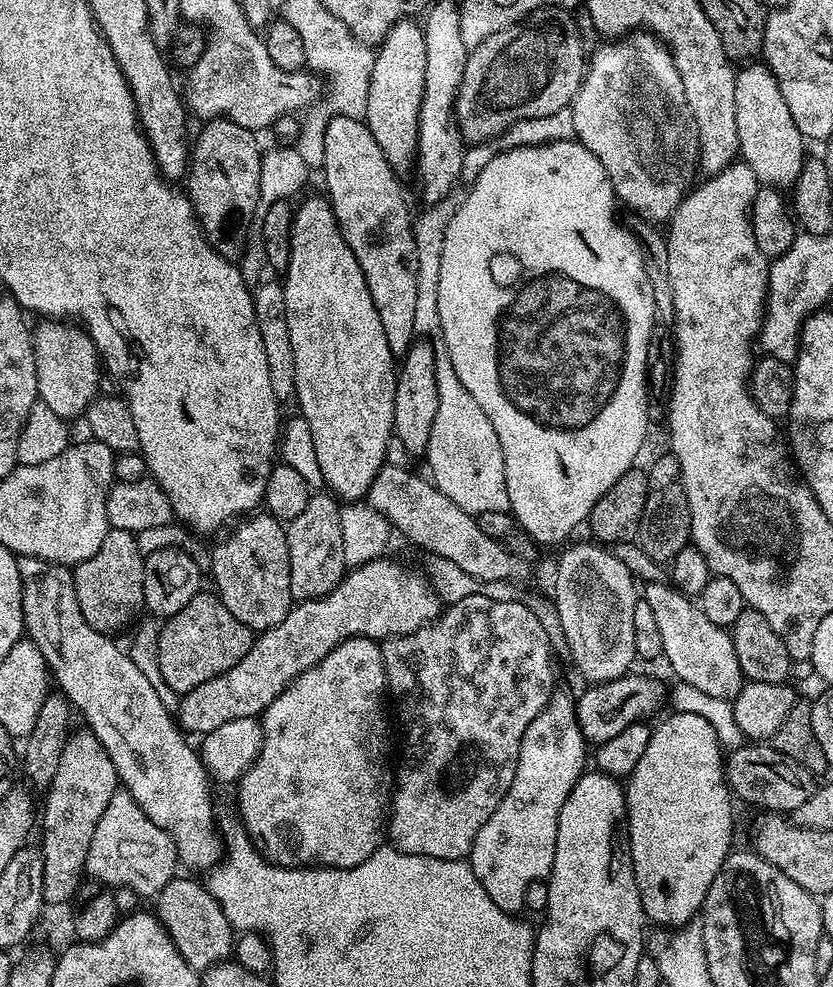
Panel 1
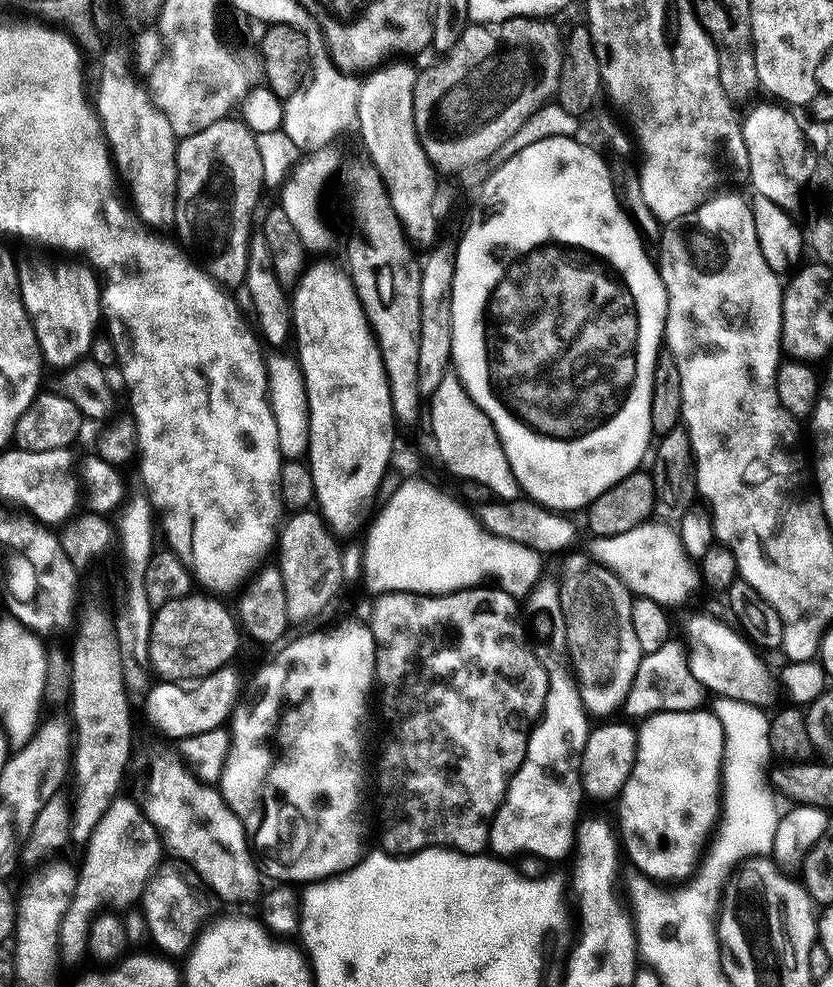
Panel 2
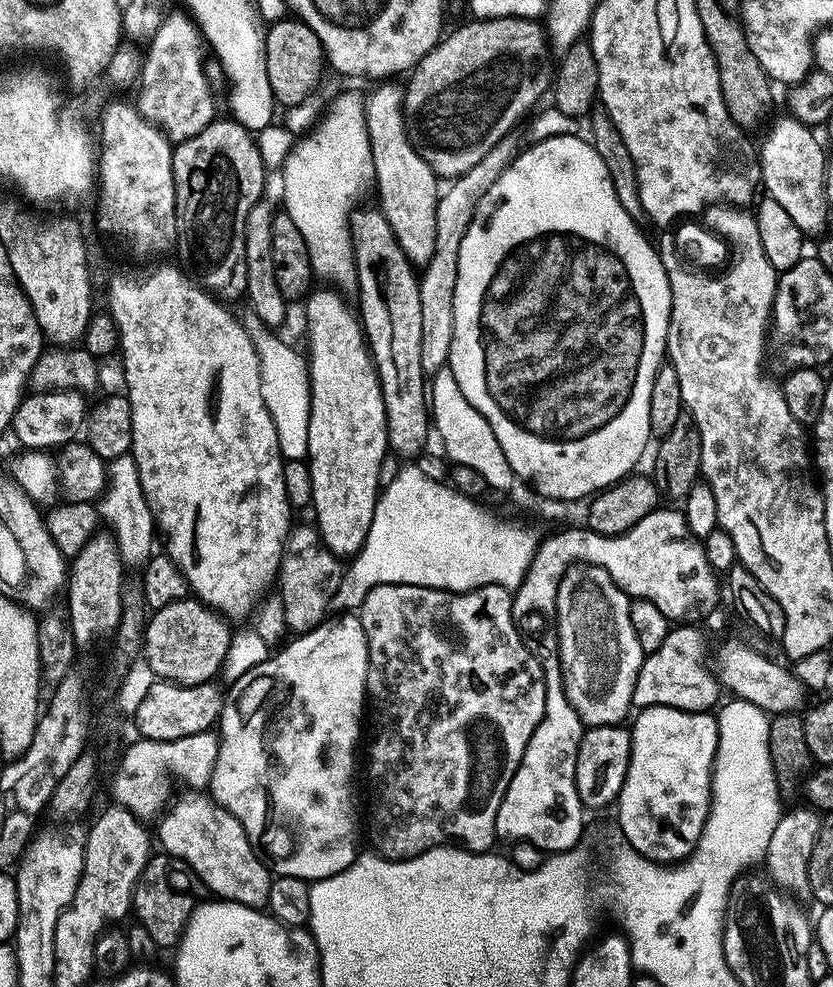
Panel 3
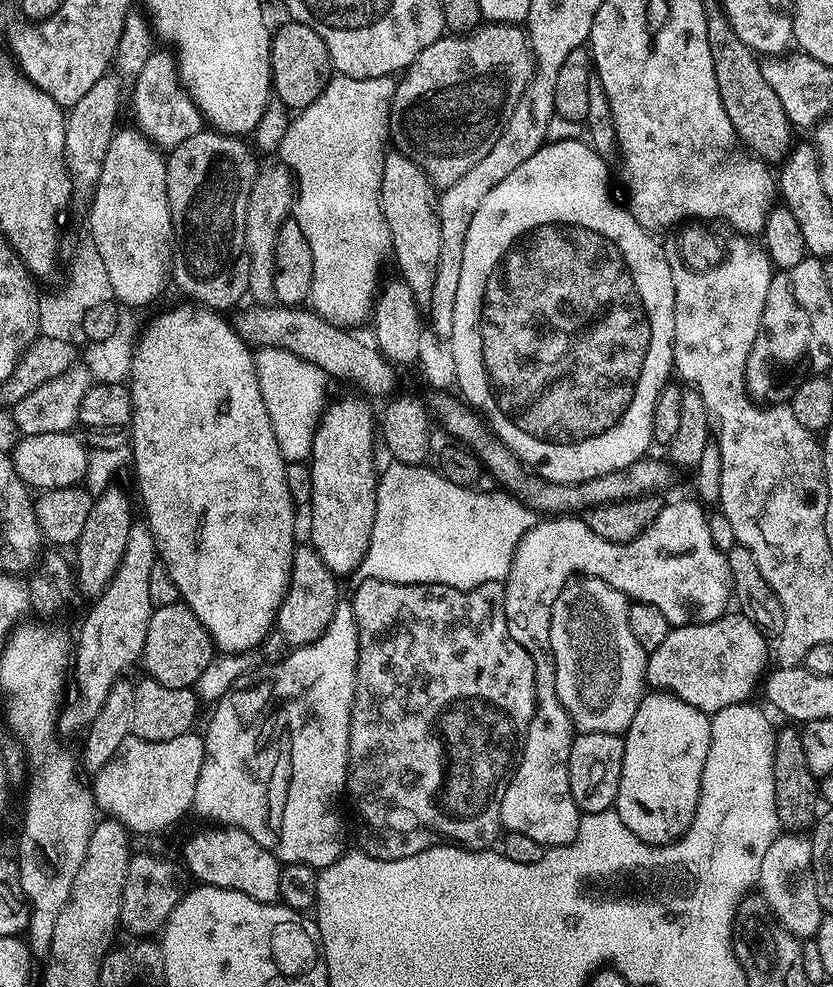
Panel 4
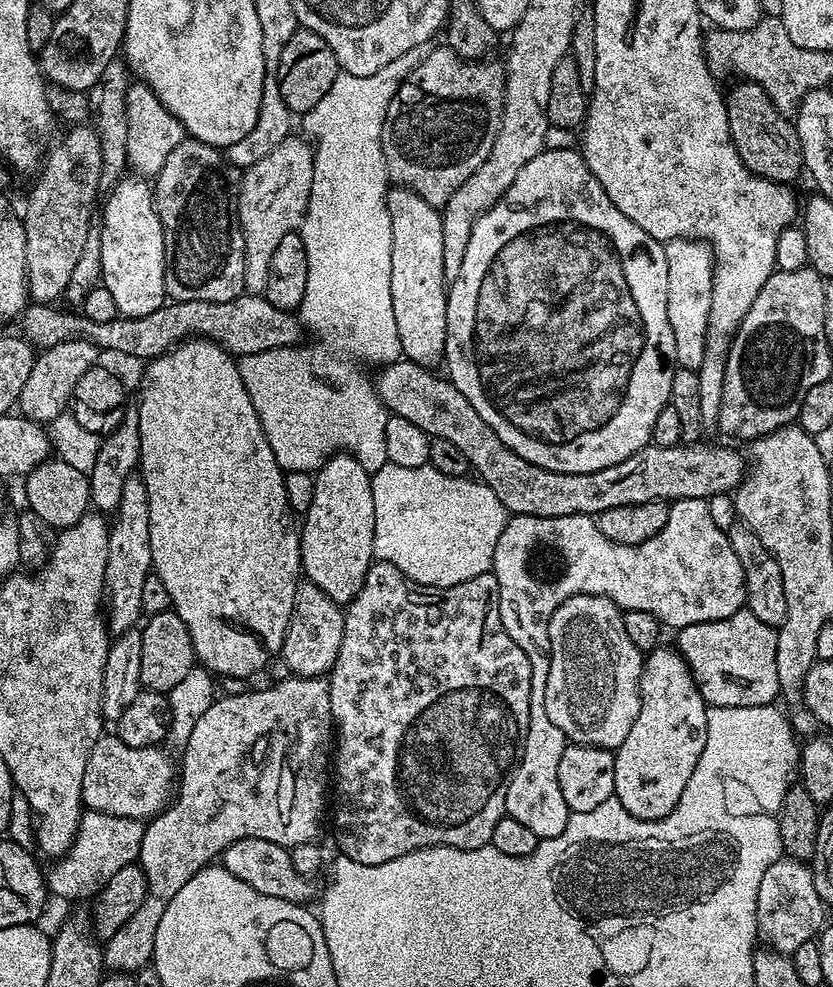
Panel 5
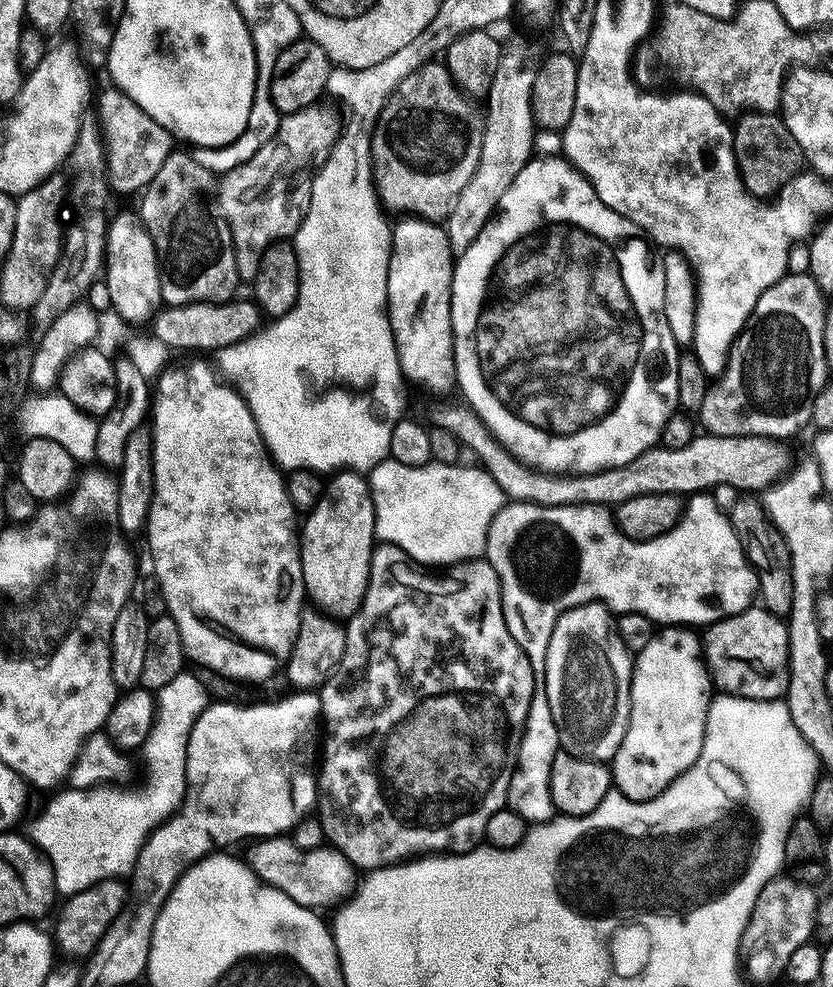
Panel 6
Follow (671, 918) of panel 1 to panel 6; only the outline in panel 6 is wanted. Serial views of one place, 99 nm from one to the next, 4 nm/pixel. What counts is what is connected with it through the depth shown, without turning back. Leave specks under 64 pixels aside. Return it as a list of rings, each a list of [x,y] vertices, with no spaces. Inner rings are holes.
[[[664,626],[650,638],[646,650],[635,653],[630,686],[630,718],[622,746],[610,761],[615,791],[631,800],[652,800],[674,782],[698,758],[704,741],[708,707],[714,699],[714,685],[702,655],[702,640],[688,626]]]

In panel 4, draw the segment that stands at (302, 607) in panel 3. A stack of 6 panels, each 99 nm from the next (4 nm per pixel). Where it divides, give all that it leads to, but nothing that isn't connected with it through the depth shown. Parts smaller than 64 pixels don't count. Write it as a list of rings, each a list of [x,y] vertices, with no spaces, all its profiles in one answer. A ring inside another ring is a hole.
[[[297,546],[292,550],[292,573],[282,606],[276,611],[275,631],[288,643],[289,649],[301,648],[322,638],[326,626],[334,618],[334,610],[342,602],[338,578],[311,546]]]

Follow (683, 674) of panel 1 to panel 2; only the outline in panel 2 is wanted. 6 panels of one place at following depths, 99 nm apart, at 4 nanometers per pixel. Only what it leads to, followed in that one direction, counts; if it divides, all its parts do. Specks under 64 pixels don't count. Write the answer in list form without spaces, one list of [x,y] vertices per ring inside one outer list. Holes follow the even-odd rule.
[[[692,616],[685,622],[683,643],[686,645],[690,674],[698,678],[700,685],[713,697],[725,696],[747,704],[767,705],[767,700],[772,696],[772,684],[774,688],[773,673],[772,676],[768,673],[757,649],[729,624],[723,624],[712,616]]]

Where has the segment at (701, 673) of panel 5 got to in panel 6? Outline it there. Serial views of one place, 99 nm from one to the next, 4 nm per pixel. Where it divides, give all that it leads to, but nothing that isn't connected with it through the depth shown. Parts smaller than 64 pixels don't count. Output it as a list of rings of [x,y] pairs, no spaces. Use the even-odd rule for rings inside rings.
[[[753,606],[707,625],[702,632],[702,655],[712,683],[721,693],[751,700],[778,700],[788,690],[788,625],[762,606]]]

